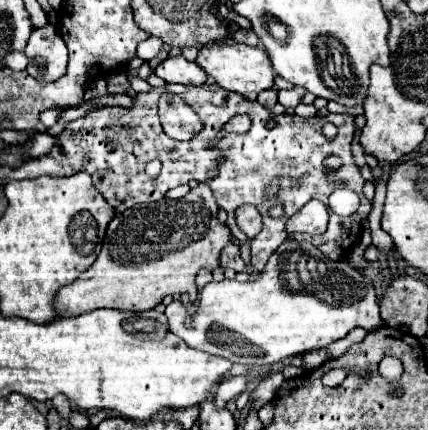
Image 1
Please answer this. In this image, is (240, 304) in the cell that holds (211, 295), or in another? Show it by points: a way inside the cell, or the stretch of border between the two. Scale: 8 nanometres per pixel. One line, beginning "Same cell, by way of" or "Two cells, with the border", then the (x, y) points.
Same cell, by way of (225, 299)

